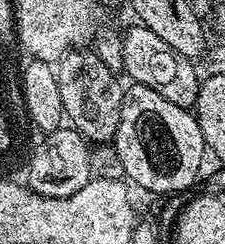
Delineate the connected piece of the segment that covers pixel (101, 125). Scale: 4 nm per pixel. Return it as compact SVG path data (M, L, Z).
M73 50L61 56L55 65L56 81L58 82L58 94L62 94L62 106L67 123L84 135L85 140L93 145L115 141L120 111L124 101L125 85L120 85L117 73L106 70L102 58L98 58L95 50Z

